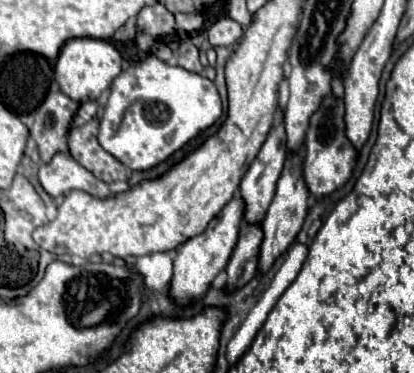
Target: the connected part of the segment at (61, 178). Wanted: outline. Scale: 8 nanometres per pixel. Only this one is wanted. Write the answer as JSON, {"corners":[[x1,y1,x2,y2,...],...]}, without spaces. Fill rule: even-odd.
{"corners":[[57,152,49,164,43,164,39,168,39,182,53,198,71,190,85,190,97,198,113,196,107,184,77,164,69,152]]}

